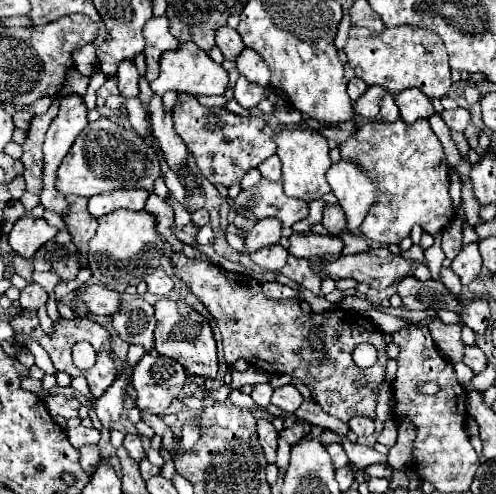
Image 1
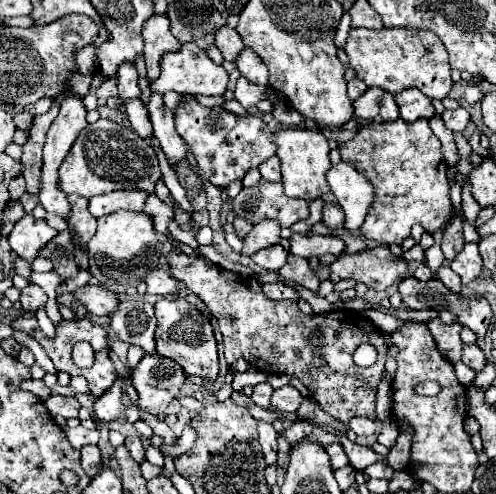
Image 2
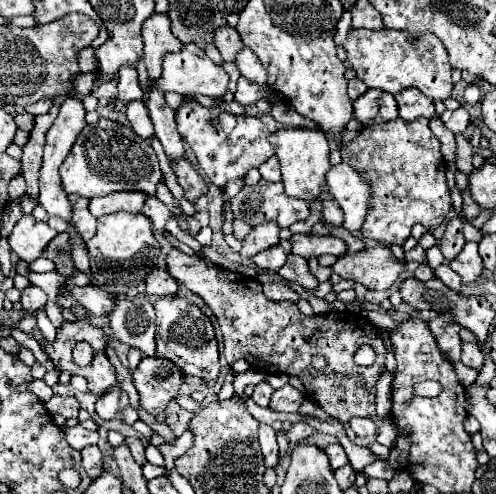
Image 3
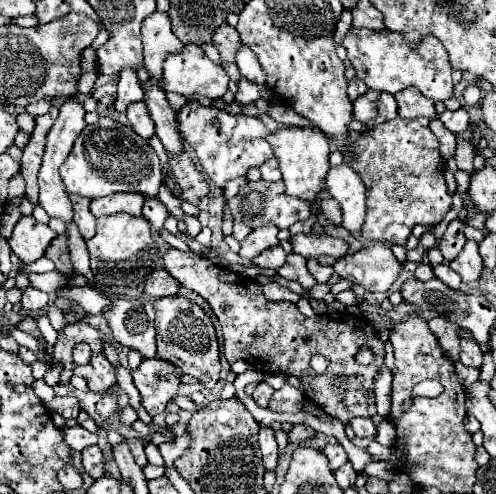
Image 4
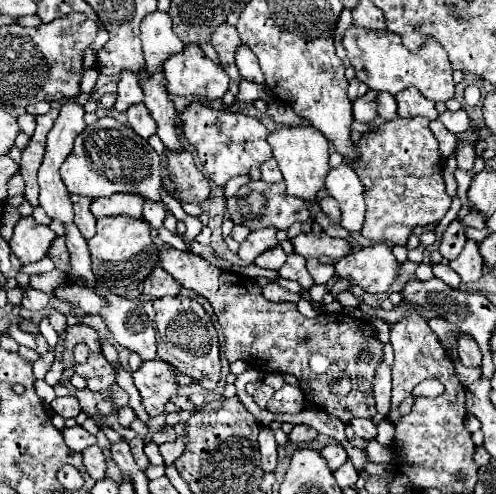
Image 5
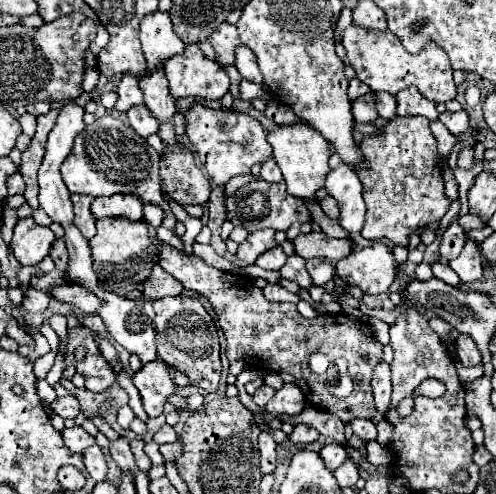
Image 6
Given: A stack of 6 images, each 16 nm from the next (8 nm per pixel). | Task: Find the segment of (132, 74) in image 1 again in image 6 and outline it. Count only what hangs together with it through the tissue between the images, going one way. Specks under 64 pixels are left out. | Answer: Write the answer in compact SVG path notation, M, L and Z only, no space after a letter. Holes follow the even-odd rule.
M124 74L120 84L118 84L116 110L128 112L132 106L138 106L138 104L144 104L144 96L142 96L142 90L138 86L138 78Z

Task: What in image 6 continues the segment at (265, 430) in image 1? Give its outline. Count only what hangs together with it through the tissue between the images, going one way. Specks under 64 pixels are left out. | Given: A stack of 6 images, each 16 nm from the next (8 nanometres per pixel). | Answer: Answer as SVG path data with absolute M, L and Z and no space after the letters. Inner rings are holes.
M260 432L260 472L272 474L276 468L276 442L268 432Z

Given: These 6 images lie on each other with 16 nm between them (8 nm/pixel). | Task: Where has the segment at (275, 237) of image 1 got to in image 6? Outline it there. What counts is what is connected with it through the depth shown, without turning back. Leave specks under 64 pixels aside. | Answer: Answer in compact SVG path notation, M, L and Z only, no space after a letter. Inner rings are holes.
M268 230L248 234L248 238L238 246L238 252L236 252L238 260L242 260L244 264L254 264L260 254L264 254L268 248L276 246L274 234L276 232L268 232Z

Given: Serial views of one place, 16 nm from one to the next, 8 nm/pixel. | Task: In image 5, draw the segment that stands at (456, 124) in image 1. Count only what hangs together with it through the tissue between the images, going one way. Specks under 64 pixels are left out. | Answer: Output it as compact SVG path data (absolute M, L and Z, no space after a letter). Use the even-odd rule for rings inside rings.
M462 108L462 110L458 110L458 112L450 112L450 110L446 110L446 112L442 112L440 116L438 116L438 120L452 132L452 134L462 134L462 132L466 132L468 128L470 128L470 120L468 120L468 112Z

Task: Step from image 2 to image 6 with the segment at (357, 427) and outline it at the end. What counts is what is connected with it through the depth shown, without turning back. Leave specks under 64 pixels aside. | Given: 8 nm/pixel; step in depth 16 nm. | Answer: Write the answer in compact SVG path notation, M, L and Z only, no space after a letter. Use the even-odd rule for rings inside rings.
M356 418L356 420L350 422L350 426L352 426L354 434L356 434L360 440L364 440L364 442L372 442L372 440L376 440L376 426L374 426L372 420Z

